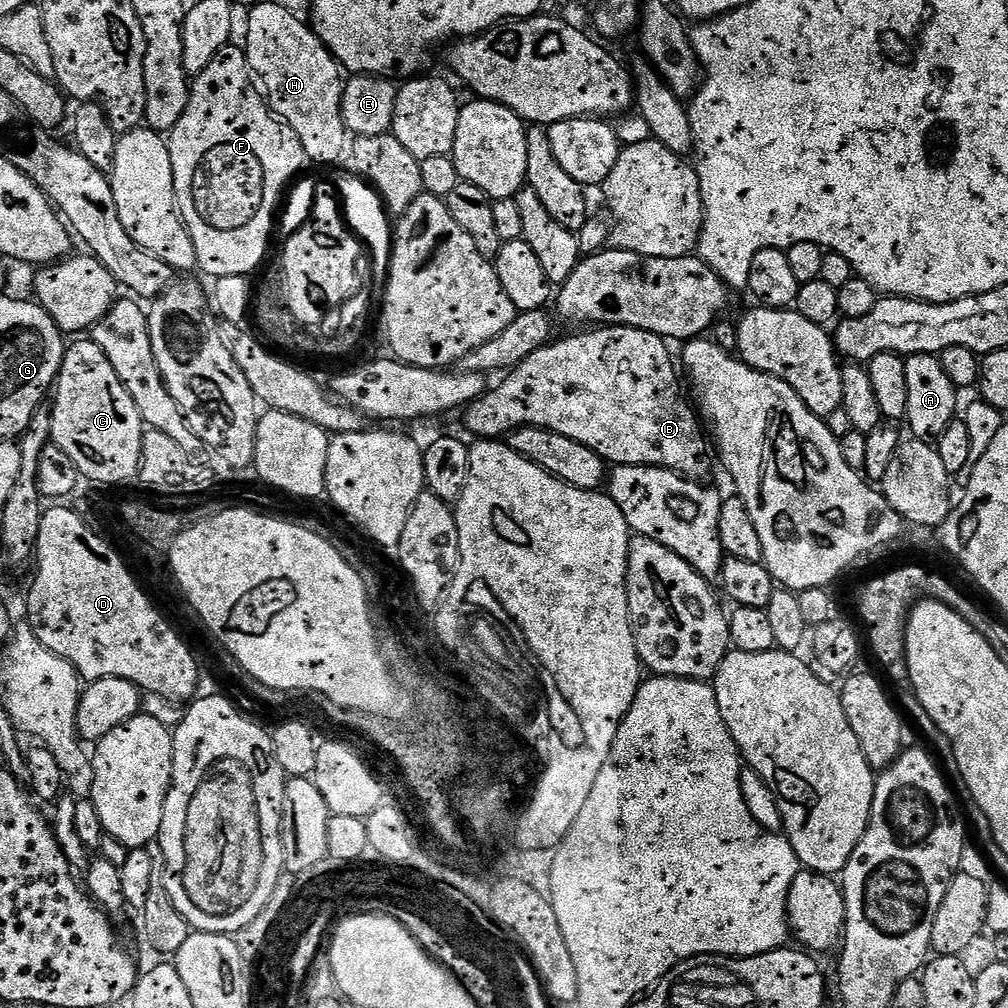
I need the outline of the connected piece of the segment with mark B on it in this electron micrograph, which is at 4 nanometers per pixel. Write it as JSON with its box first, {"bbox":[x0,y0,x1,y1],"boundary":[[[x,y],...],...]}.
{"bbox":[462,326,708,478],"boundary":[[[600,326],[595,330],[584,330],[584,331],[592,331],[592,332],[584,332],[581,336],[568,336],[565,340],[556,340],[553,339],[551,342],[544,345],[543,348],[539,348],[538,350],[534,350],[534,354],[530,354],[529,356],[522,361],[522,363],[517,367],[511,369],[503,377],[504,380],[500,385],[493,387],[491,390],[484,393],[484,395],[477,398],[477,400],[473,400],[471,404],[467,405],[463,409],[462,415],[464,415],[464,424],[469,428],[470,431],[473,432],[473,437],[483,438],[485,440],[494,440],[497,438],[507,437],[508,433],[514,431],[516,428],[545,428],[546,430],[550,430],[551,432],[557,432],[558,434],[566,434],[566,438],[574,438],[574,442],[582,442],[582,446],[590,446],[590,450],[594,450],[602,459],[607,462],[609,465],[615,466],[617,464],[647,464],[650,468],[669,468],[672,472],[679,472],[689,478],[704,478],[704,475],[708,472],[708,444],[704,441],[704,432],[705,429],[702,427],[701,421],[698,419],[698,412],[695,407],[692,408],[690,405],[684,401],[684,396],[680,393],[680,384],[676,381],[676,368],[678,372],[678,364],[672,361],[672,352],[668,347],[670,347],[669,341],[665,339],[665,337],[659,336],[658,334],[654,334],[653,332],[647,332],[646,330],[638,330],[637,328],[622,328],[619,326]]]}

